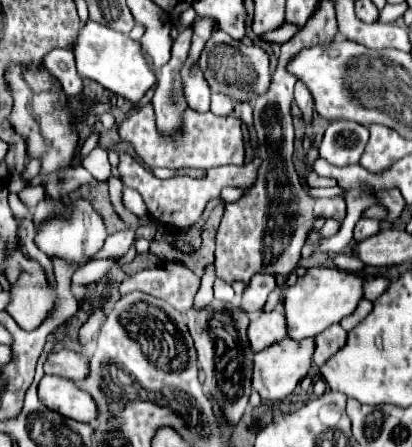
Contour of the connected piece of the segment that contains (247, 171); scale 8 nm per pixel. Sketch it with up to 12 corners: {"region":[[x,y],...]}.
{"region":[[119,151],[125,187],[155,221],[189,227],[223,187],[251,189],[261,159],[209,169],[205,179],[157,179]]}

